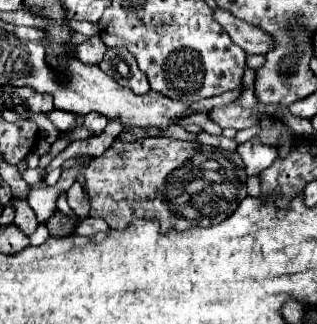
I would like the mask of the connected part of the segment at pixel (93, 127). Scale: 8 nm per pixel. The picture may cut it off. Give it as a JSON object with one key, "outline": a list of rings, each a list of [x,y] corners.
{"outline":[[[88,113],[88,115],[84,117],[84,127],[86,127],[88,131],[92,131],[94,135],[102,133],[102,129],[106,127],[107,123],[108,119],[106,119],[104,115],[98,115],[98,113]]]}

